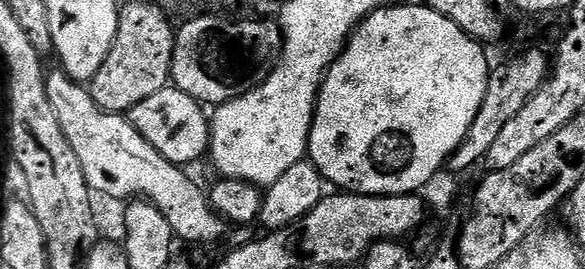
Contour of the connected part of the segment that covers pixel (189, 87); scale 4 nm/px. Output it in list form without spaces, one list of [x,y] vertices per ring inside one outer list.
[[[196,17],[176,29],[171,84],[205,107],[225,105],[266,80],[278,57],[280,26],[272,21],[231,21],[228,17]]]

